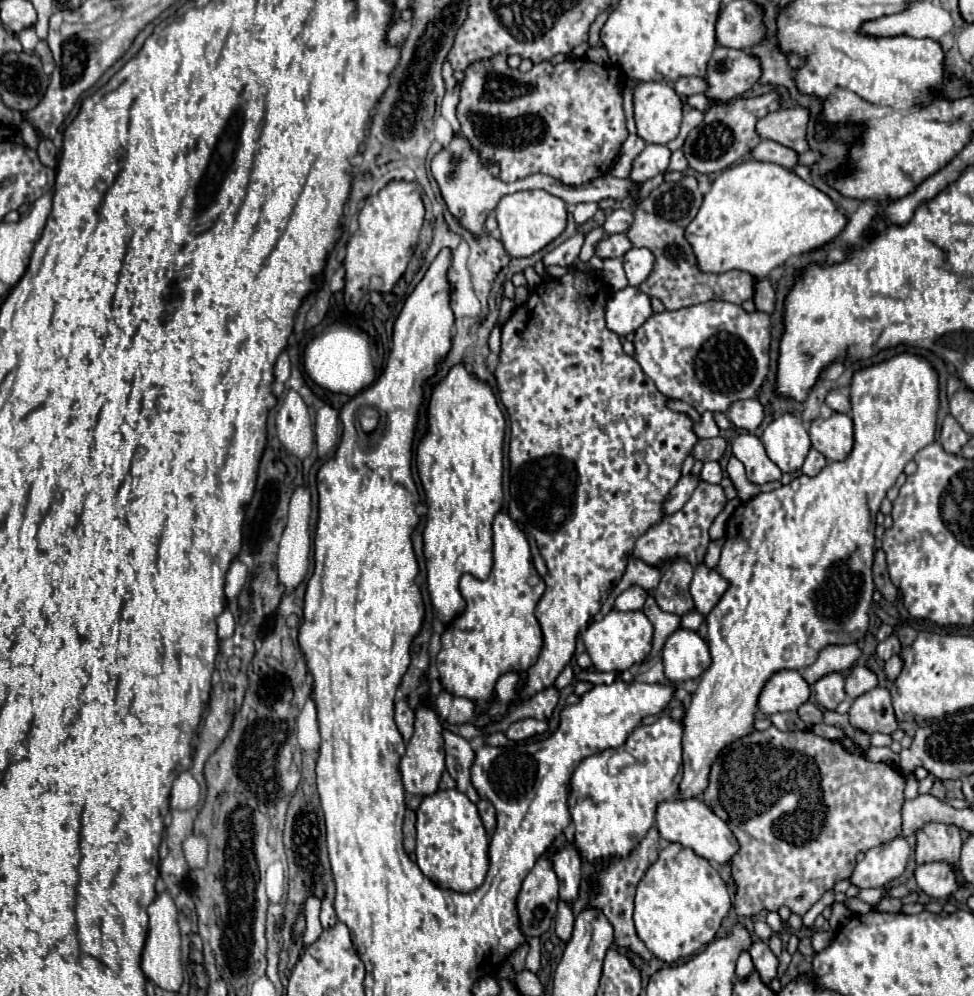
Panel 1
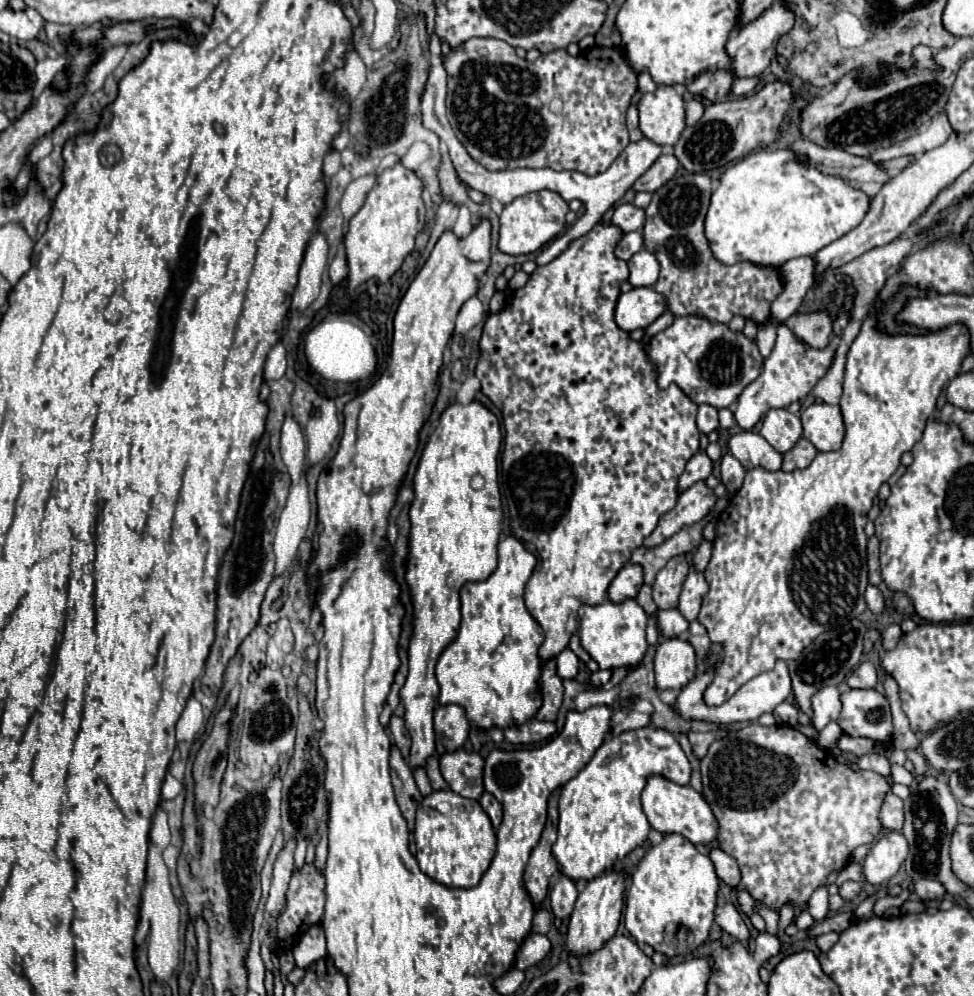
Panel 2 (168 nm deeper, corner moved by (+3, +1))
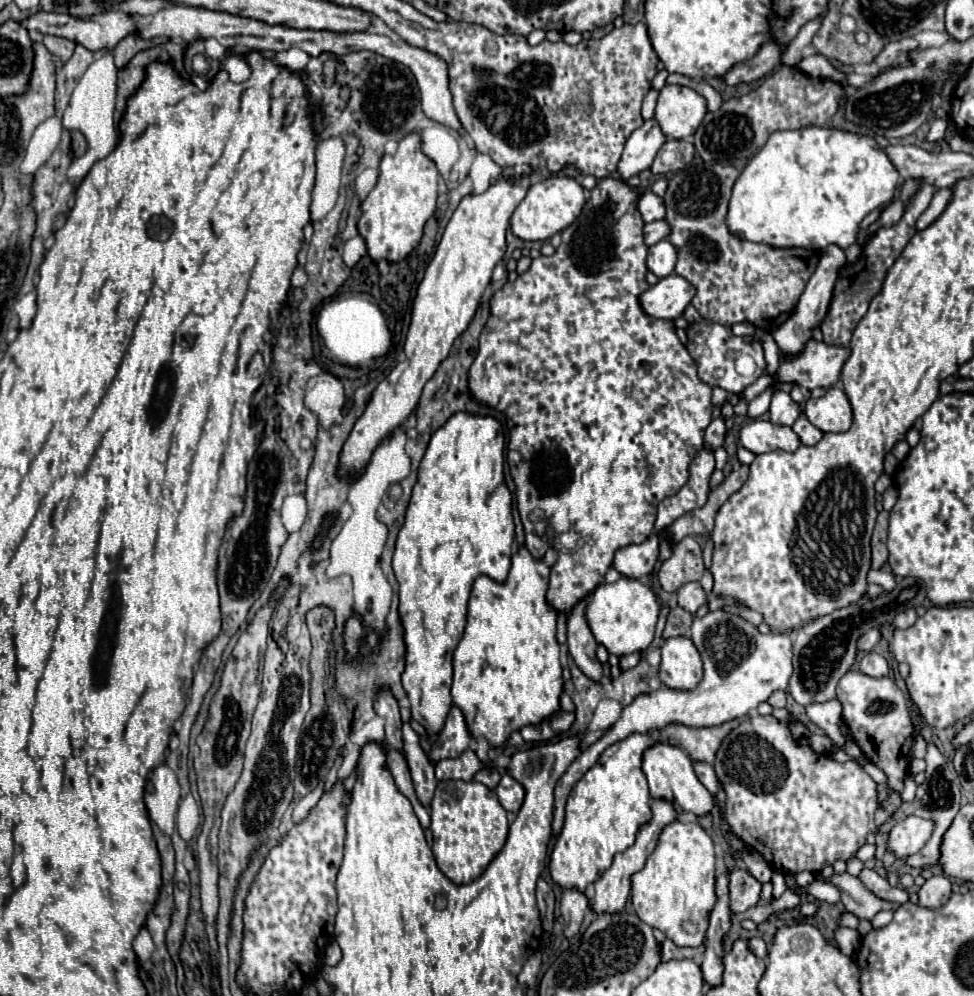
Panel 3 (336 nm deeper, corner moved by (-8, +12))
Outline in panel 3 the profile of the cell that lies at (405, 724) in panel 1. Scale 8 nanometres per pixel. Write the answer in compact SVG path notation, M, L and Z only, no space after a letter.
M409 722L403 724L403 742L405 742L405 760L409 764L411 770L411 778L415 784L415 792L421 800L423 806L429 806L433 790L435 790L435 774L433 774L433 762L429 760L429 756L421 750L419 746L419 736L417 732L411 728Z

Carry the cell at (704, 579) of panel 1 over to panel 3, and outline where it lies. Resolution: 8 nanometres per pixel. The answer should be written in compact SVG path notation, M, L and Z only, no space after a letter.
M689 582L683 588L679 588L677 598L679 598L679 606L691 614L697 614L697 610L707 604L707 592L701 588L699 582Z

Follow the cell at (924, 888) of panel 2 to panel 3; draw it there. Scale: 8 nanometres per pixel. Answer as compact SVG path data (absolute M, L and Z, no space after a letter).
M931 876L919 890L919 904L925 908L939 908L951 896L951 882L947 876Z

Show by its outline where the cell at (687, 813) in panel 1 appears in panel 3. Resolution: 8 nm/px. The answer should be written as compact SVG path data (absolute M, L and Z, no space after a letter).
M657 744L649 748L643 756L643 772L649 780L649 790L653 798L661 798L673 804L677 814L693 812L695 816L707 816L713 810L713 796L711 792L699 782L693 772L691 756L673 744Z

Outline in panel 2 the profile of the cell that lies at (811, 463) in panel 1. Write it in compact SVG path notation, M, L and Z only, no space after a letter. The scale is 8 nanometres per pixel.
M798 439L796 447L792 447L792 451L784 453L784 463L782 463L782 471L794 471L794 469L804 469L812 463L812 459L816 457L816 447L808 441L808 439Z

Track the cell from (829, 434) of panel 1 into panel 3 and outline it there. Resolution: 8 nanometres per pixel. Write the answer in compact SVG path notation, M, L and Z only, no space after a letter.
M831 386L821 398L809 398L805 402L805 416L821 432L847 432L853 422L849 398L837 386Z

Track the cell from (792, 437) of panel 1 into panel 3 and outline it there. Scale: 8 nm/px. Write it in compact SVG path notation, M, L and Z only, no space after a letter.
M775 392L769 408L769 416L773 424L779 426L793 426L795 420L803 414L801 406L787 394L787 392Z

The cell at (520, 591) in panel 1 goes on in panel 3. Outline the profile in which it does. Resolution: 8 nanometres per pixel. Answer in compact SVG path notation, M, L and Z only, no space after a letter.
M527 546L511 558L511 570L505 582L479 576L473 584L467 612L467 626L461 642L453 652L452 703L461 708L469 732L473 736L485 736L491 746L501 746L509 732L527 724L539 724L543 716L559 710L559 696L563 690L563 672L559 662L559 644L555 640L557 614L549 610L545 590L549 582L551 566L555 564L555 550L549 548L545 556L535 558Z

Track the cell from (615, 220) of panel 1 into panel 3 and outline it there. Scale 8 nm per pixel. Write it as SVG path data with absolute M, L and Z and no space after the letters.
M651 190L641 192L639 200L637 200L637 210L641 214L641 218L645 222L655 222L655 220L663 220L665 216L665 208L663 208L663 198L659 198L657 194L653 194Z

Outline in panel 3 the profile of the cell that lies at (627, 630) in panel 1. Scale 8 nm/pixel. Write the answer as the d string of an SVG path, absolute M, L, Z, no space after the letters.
M621 576L617 582L603 582L591 596L591 608L587 612L587 622L591 616L591 632L597 644L603 644L609 654L625 656L633 652L645 650L655 634L655 624L659 618L659 602L651 588L641 584L639 580Z

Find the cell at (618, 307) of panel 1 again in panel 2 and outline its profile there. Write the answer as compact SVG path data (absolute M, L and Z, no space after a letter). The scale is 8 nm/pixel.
M634 287L622 293L616 305L616 323L624 331L646 329L668 309L666 299L652 287Z

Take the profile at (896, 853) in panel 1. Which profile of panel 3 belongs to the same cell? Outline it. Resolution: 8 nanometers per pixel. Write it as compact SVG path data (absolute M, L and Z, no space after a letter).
M907 816L905 820L897 822L887 838L887 850L895 854L895 858L905 860L911 854L919 852L923 844L931 838L931 822L919 816Z

